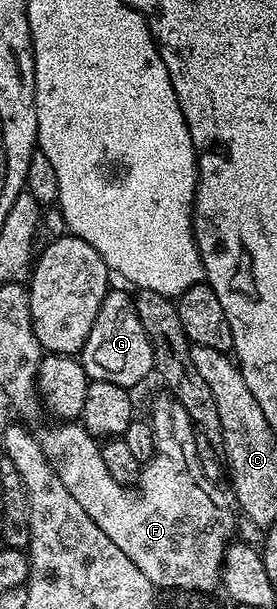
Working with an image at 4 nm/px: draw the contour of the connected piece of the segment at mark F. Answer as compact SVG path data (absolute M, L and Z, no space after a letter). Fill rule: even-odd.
M164 395L153 405L151 426L153 429L153 444L155 452L151 460L144 462L139 478L141 497L133 494L132 488L120 485L115 481L107 467L103 467L103 459L99 445L89 436L84 425L80 423L53 423L50 429L39 433L43 447L43 455L52 463L53 470L59 475L63 487L71 491L71 499L91 515L91 523L99 527L151 579L158 590L162 589L198 589L207 593L217 588L223 581L223 566L225 563L225 547L230 544L233 533L234 506L228 492L220 489L217 481L212 481L200 469L200 455L196 449L195 426L192 419L183 411L183 407L171 395Z

